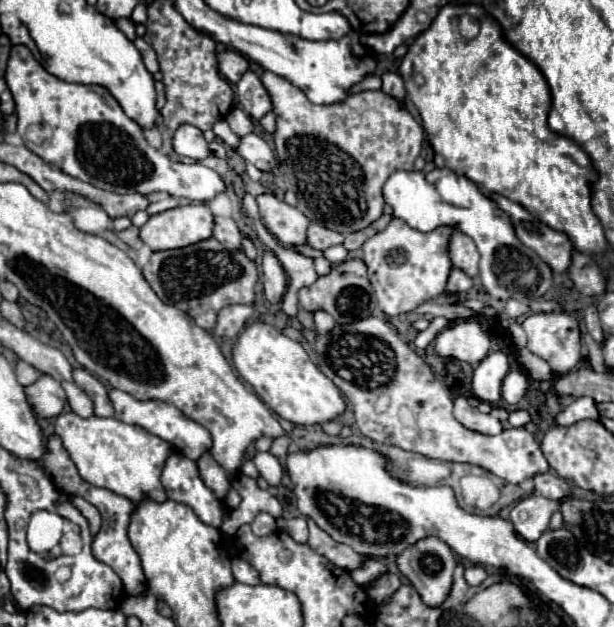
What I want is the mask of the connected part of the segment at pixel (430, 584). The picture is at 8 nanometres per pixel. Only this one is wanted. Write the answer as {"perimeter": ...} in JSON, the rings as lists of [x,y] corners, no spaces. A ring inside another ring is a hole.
{"perimeter":[[[424,538],[424,542],[416,542],[416,546],[410,546],[398,558],[400,572],[412,582],[412,586],[420,594],[422,602],[430,608],[440,608],[442,602],[448,598],[448,594],[452,590],[452,578],[454,578],[456,564],[458,562],[456,562],[456,556],[450,550],[450,546],[440,542],[438,538]]]}

